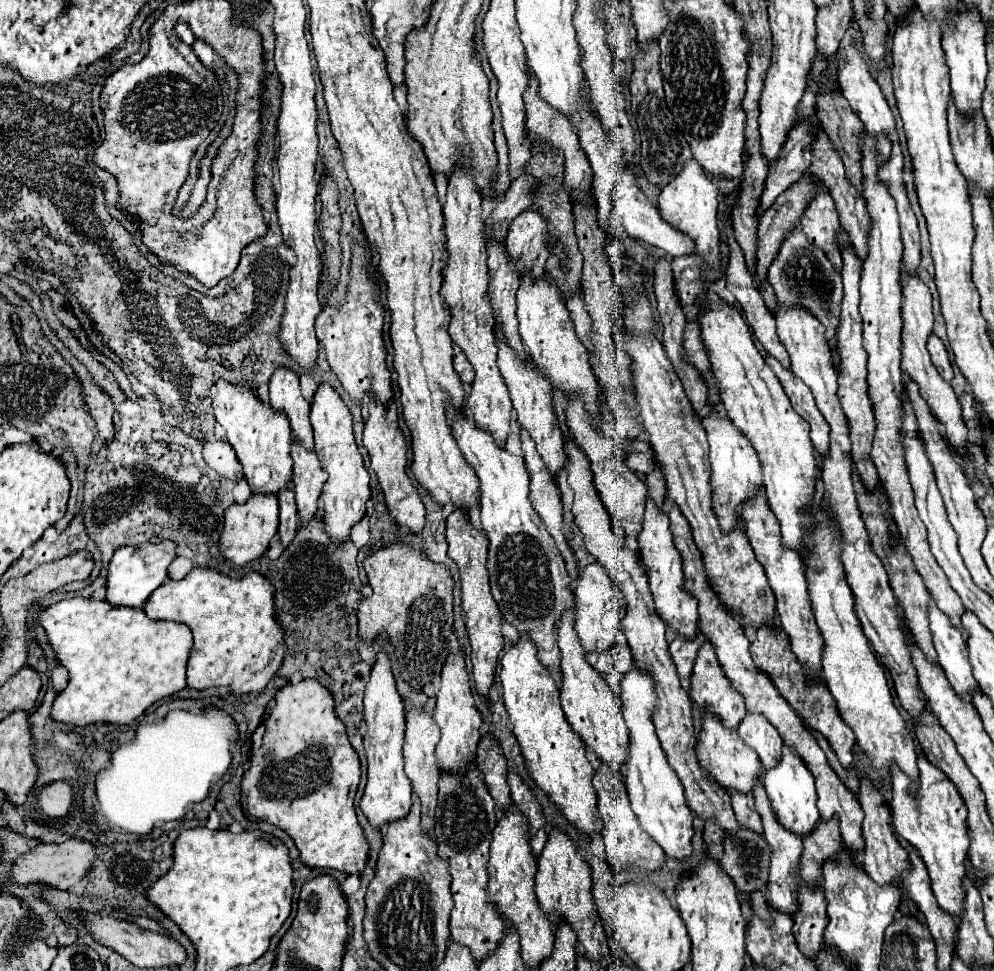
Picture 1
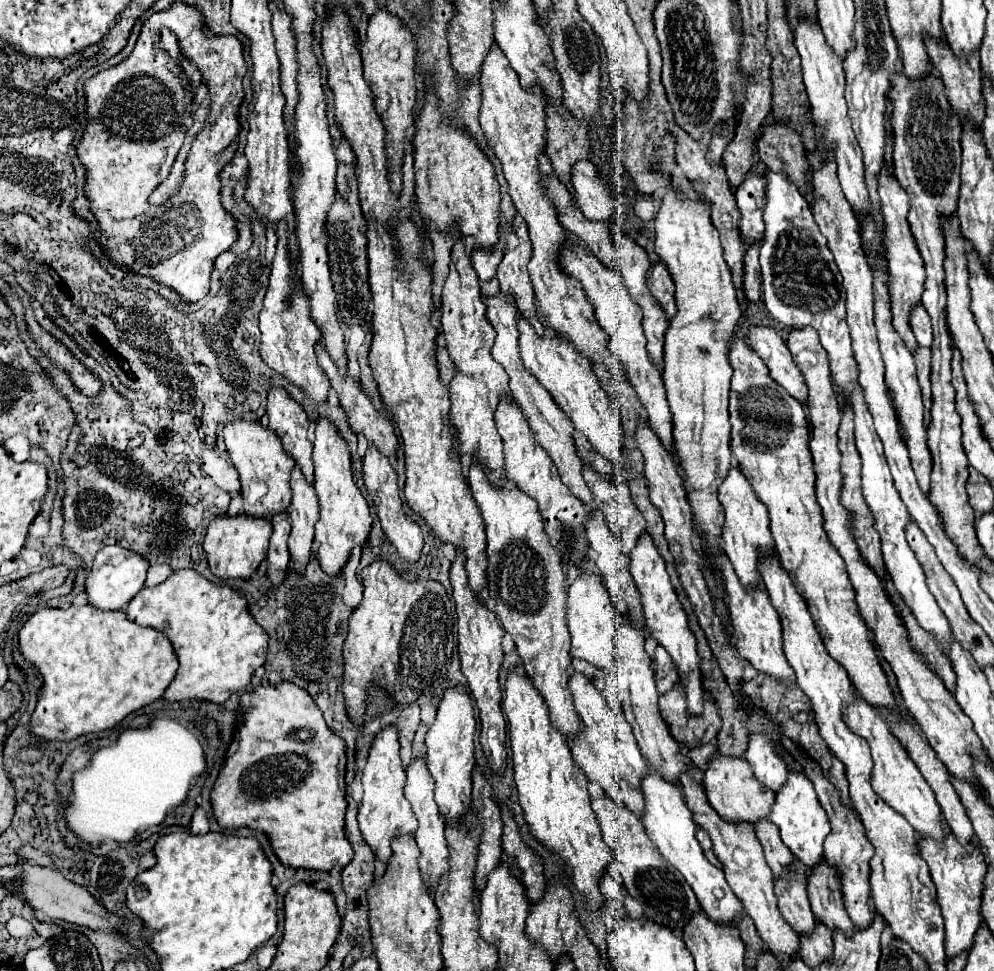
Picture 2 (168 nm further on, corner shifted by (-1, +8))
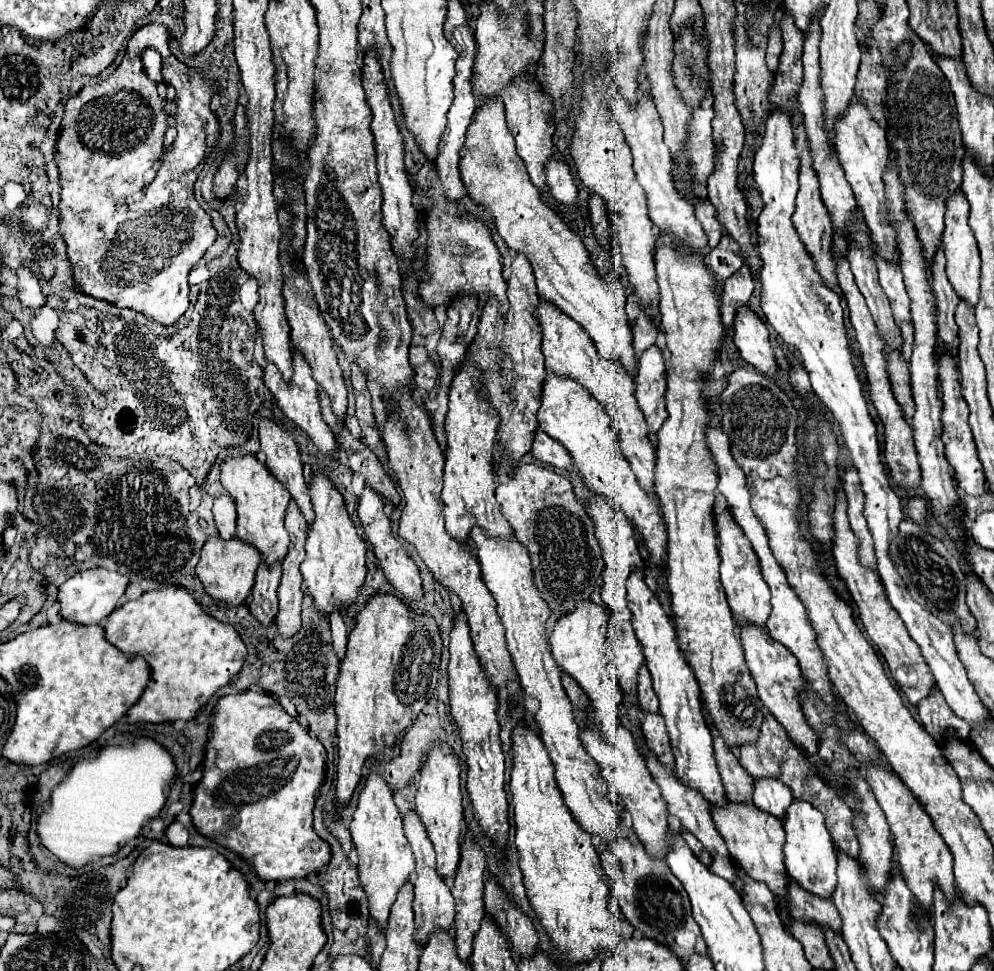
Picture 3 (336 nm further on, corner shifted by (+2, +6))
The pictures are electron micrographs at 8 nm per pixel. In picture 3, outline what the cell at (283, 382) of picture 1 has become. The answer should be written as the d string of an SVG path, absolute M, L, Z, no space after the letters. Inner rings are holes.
M261 418L259 438L261 438L261 450L265 454L267 468L291 492L293 500L299 504L301 512L305 514L309 526L313 518L313 510L311 510L311 498L305 486L303 462L295 438L287 430L281 430L281 426L275 424L271 418Z

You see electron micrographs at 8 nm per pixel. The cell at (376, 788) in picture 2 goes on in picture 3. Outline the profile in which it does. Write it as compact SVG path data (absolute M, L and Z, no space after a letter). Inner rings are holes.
M377 772L367 774L365 786L359 794L357 808L353 812L351 836L357 846L357 854L359 854L357 870L359 870L361 884L369 896L371 916L377 920L379 930L383 930L399 888L415 872L415 856L411 844L407 844L407 836L403 832L403 818L393 800L393 792Z

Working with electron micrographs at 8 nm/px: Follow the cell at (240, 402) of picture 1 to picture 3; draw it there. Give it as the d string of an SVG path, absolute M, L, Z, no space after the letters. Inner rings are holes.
M257 454L229 456L221 462L221 484L237 504L237 538L253 544L267 562L283 560L289 546L285 530L285 508L291 500L289 490L267 470L267 464Z

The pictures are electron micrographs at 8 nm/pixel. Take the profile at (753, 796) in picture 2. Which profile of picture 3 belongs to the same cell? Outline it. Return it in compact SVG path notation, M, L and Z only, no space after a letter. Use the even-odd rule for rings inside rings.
M727 800L723 806L711 806L711 816L729 848L729 854L737 860L737 864L751 878L765 882L779 900L779 906L783 906L783 902L787 900L785 892L787 870L783 864L785 834L781 822L777 818L771 818L771 814L763 814L763 810L757 810L753 802L731 802L731 800Z

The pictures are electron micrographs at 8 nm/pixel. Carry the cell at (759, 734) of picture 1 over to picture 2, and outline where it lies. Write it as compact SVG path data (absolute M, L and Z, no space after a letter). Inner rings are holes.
M750 736L746 758L752 766L754 778L772 792L778 792L786 784L788 778L786 764L778 760L778 754L774 752L774 744L770 744L770 740L762 740L760 736Z

